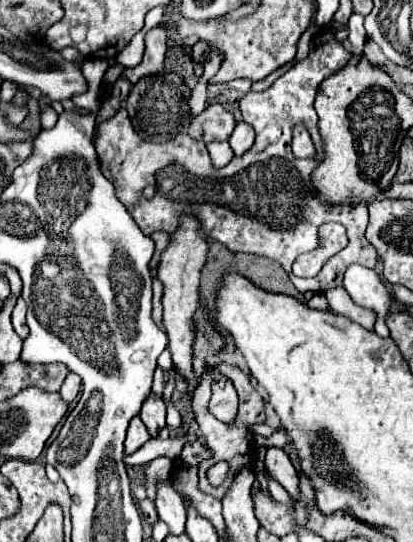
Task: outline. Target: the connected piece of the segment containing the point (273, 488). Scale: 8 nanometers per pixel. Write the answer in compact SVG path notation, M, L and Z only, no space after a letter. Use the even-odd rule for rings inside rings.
M264 469L264 474L268 479L268 488L270 495L275 498L278 502L287 504L289 507L292 506L292 498L288 492L275 480L273 480L266 469Z

